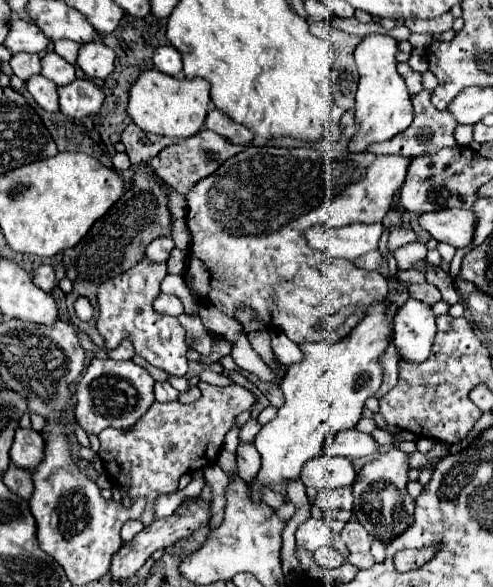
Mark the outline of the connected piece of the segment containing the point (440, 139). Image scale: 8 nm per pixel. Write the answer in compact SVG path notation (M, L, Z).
M424 89L418 95L412 97L412 105L414 105L414 121L410 123L410 127L402 133L398 133L398 137L392 137L390 141L382 141L378 145L370 145L370 149L366 149L368 153L388 153L388 155L402 155L402 157L418 157L418 155L432 155L438 153L444 147L456 147L456 139L454 139L454 129L456 129L456 121L454 115L448 111L438 111L434 109L434 105L430 103L432 91Z

